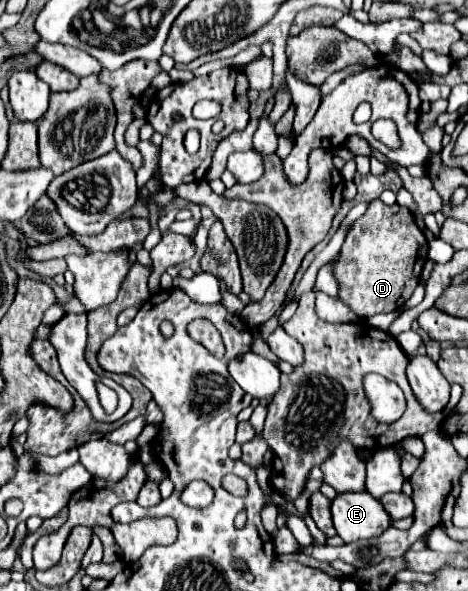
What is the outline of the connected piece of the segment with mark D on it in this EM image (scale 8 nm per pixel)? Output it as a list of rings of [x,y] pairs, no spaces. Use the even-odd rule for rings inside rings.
[[[372,199],[368,203],[366,213],[354,221],[350,233],[340,251],[340,259],[336,265],[336,277],[340,281],[340,299],[360,317],[372,317],[378,313],[390,313],[398,309],[404,301],[408,301],[420,281],[422,267],[426,263],[426,235],[416,225],[412,211],[404,205],[386,205],[380,199]]]

